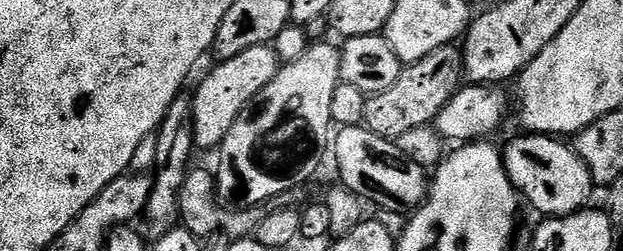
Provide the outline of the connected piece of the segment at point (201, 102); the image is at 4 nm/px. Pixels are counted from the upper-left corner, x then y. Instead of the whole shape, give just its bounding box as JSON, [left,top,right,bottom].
[192,45,282,149]

